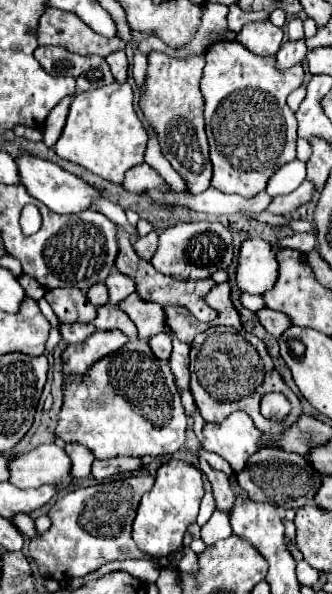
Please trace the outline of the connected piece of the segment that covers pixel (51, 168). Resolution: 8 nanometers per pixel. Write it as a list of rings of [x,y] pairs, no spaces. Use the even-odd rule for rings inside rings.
[[[22,154],[22,156],[16,158],[16,166],[18,166],[18,174],[20,174],[20,184],[28,190],[30,196],[44,202],[52,212],[76,214],[76,212],[90,208],[90,202],[100,198],[100,194],[94,188],[90,188],[82,178],[62,170],[54,162],[48,162],[48,160],[30,156],[30,154]]]

